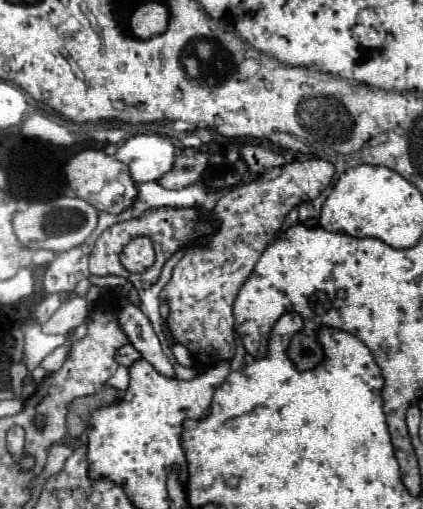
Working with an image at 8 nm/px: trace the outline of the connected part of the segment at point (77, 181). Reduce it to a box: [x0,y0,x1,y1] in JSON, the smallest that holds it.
[65,150,139,214]

